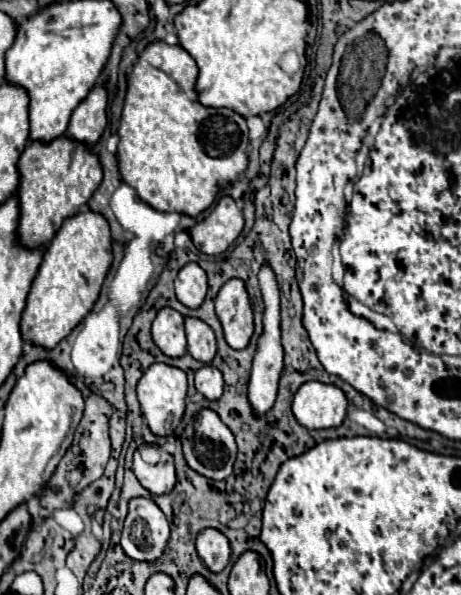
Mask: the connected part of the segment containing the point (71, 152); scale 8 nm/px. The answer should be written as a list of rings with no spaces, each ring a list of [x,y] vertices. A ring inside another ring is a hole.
[[[58,137],[44,145],[38,141],[28,143],[18,161],[20,185],[18,185],[18,231],[16,239],[26,249],[44,249],[46,243],[58,233],[60,225],[74,217],[92,197],[102,181],[102,167],[94,153],[82,143],[68,137]]]

